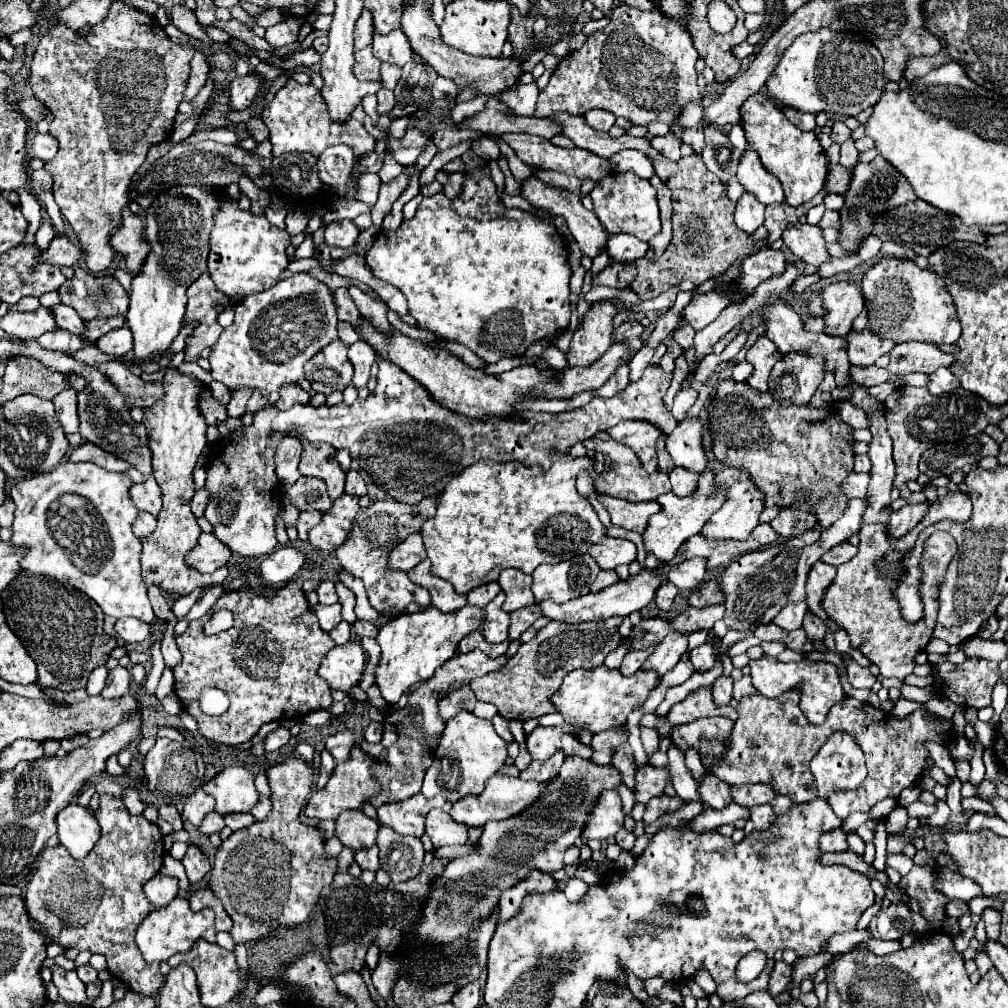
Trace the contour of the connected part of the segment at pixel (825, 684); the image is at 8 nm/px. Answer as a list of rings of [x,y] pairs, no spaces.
[[[763,656],[761,660],[751,660],[751,678],[753,678],[753,686],[757,692],[765,694],[767,698],[777,698],[779,694],[783,694],[785,690],[793,688],[795,684],[801,684],[801,702],[799,708],[805,714],[807,722],[813,726],[821,726],[831,710],[831,706],[835,702],[839,702],[845,692],[839,684],[839,676],[837,669],[832,663],[813,662],[813,660],[801,660],[801,662],[777,662],[775,658]]]

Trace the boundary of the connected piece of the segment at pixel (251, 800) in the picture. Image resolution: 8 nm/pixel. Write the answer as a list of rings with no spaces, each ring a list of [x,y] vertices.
[[[225,768],[213,780],[203,784],[203,792],[215,798],[215,812],[219,812],[221,816],[249,812],[259,798],[253,786],[253,778],[253,772],[249,772],[247,768]]]

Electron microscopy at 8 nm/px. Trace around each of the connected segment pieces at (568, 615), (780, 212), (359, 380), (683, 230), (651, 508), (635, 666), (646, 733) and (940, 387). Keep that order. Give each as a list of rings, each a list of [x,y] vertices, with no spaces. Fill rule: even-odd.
[[[643,568],[635,578],[629,578],[625,582],[617,582],[601,592],[579,596],[567,604],[555,604],[551,600],[543,600],[543,602],[539,602],[539,608],[545,618],[557,620],[557,622],[567,622],[567,624],[599,622],[599,620],[607,620],[611,616],[629,616],[631,612],[641,610],[643,606],[647,606],[653,600],[657,588],[659,588],[659,578],[655,578],[647,568]]]
[[[819,192],[813,200],[809,200],[807,204],[803,204],[799,208],[791,208],[787,204],[771,204],[767,208],[767,212],[765,212],[765,222],[763,222],[763,226],[769,232],[769,242],[779,240],[779,232],[783,230],[783,226],[789,226],[789,222],[795,222],[795,220],[799,220],[799,216],[807,214],[809,208],[821,204],[823,202],[823,196],[825,194]]]
[[[355,342],[348,348],[348,357],[355,368],[353,384],[357,388],[365,388],[367,380],[371,377],[371,364],[375,362],[375,352],[371,346],[365,346],[367,342]]]
[[[555,114],[551,116],[555,122],[563,122],[563,134],[575,142],[577,148],[585,148],[601,158],[611,158],[619,150],[635,148],[643,154],[647,154],[655,166],[655,174],[661,178],[661,182],[673,192],[673,240],[663,252],[659,260],[651,260],[649,252],[639,262],[629,262],[637,268],[637,278],[631,284],[631,290],[639,298],[655,298],[661,292],[669,290],[671,286],[679,286],[683,280],[693,282],[695,286],[703,284],[705,280],[717,278],[719,274],[725,274],[737,260],[745,260],[753,252],[761,250],[767,244],[765,240],[751,240],[749,232],[743,232],[733,222],[733,210],[735,202],[727,198],[725,184],[711,174],[701,156],[693,154],[689,158],[681,158],[677,162],[671,162],[669,158],[663,158],[659,150],[655,150],[649,142],[649,138],[633,138],[633,136],[619,136],[613,138],[607,132],[593,130],[583,116],[571,116],[571,114]]]
[[[599,494],[599,500],[609,512],[613,526],[621,526],[625,530],[633,530],[639,534],[645,530],[647,518],[659,512],[657,502],[627,502],[623,498],[615,498],[609,494]]]
[[[635,650],[635,652],[627,654],[627,656],[623,658],[621,666],[619,666],[619,672],[621,672],[623,676],[635,674],[635,672],[643,666],[643,662],[647,660],[647,654],[651,654],[651,650]]]
[[[640,727],[640,733],[643,747],[647,753],[647,757],[650,758],[651,755],[659,748],[660,739],[658,732],[652,728]]]
[[[939,368],[937,372],[929,374],[929,382],[927,382],[927,390],[933,394],[933,396],[939,396],[939,394],[945,394],[945,392],[951,392],[959,386],[957,378],[951,374],[949,368]]]

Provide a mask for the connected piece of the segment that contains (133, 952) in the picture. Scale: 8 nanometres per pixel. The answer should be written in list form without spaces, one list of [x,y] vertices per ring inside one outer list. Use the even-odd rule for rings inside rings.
[[[103,794],[99,802],[101,804],[95,812],[95,818],[101,824],[101,838],[97,846],[83,860],[75,860],[61,844],[55,848],[45,848],[39,854],[39,866],[27,884],[25,908],[37,926],[45,932],[47,940],[63,946],[65,950],[75,948],[77,952],[89,950],[91,954],[103,954],[107,958],[109,972],[119,978],[125,988],[139,994],[159,994],[165,976],[161,974],[157,962],[147,964],[139,954],[139,948],[135,946],[135,930],[145,920],[145,916],[155,910],[155,906],[143,894],[143,884],[153,878],[163,864],[163,836],[159,828],[147,822],[143,816],[131,816],[121,800]]]

